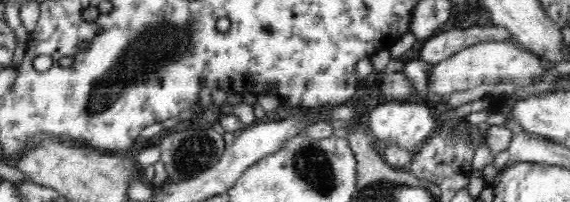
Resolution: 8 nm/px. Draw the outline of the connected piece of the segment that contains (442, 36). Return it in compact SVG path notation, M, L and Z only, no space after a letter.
M492 25L470 26L466 29L454 29L434 35L423 42L419 57L426 63L440 63L470 45L484 41L513 41L512 34L504 27Z

